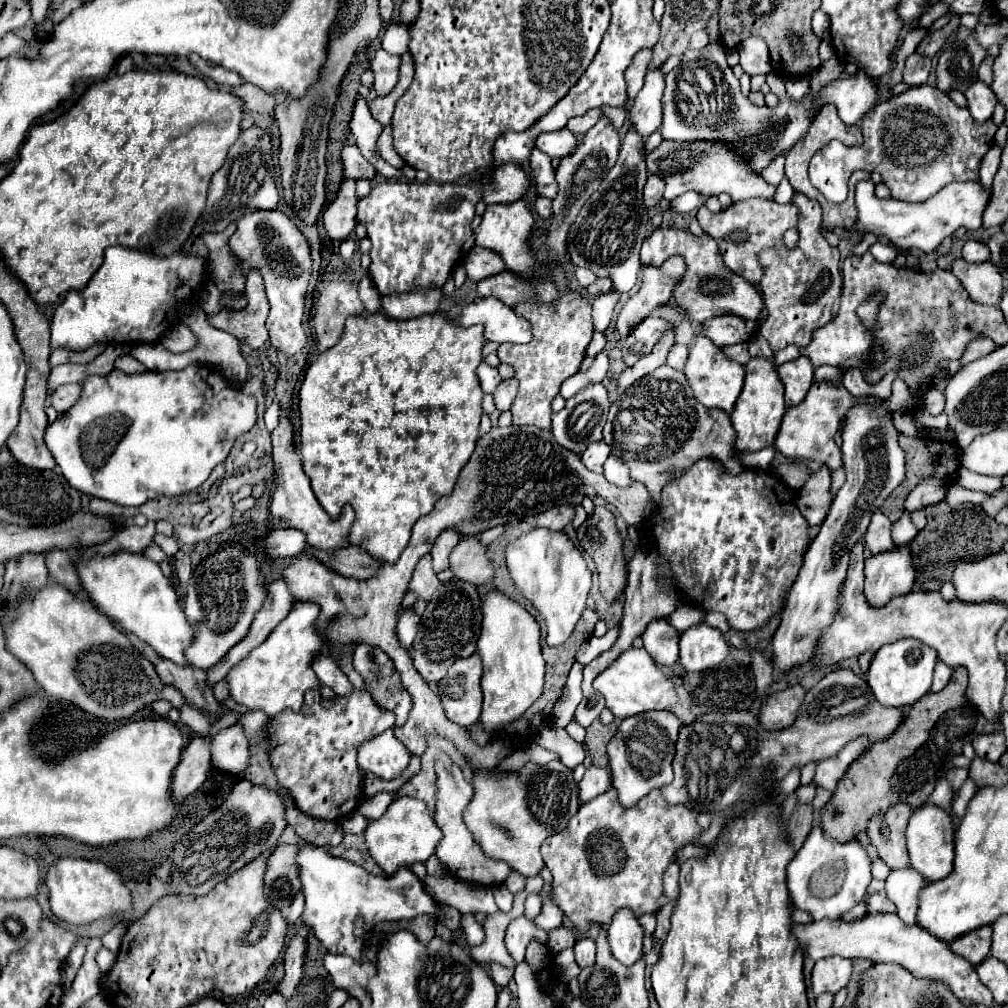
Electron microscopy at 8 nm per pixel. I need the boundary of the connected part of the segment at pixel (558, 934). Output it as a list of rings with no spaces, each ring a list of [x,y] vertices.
[[[555,928],[549,932],[549,948],[551,952],[561,952],[575,944],[575,936],[569,928]]]

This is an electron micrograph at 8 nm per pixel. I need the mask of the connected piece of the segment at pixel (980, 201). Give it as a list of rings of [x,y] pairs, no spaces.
[[[871,180],[857,184],[855,192],[855,204],[859,206],[857,228],[861,232],[887,236],[891,244],[895,244],[901,250],[917,248],[921,252],[933,252],[941,244],[941,240],[951,236],[957,228],[965,228],[967,232],[979,230],[981,214],[989,200],[989,194],[981,188],[981,184],[971,184],[971,182],[951,182],[925,202],[903,202],[895,198],[879,200],[875,198],[873,190],[875,184]]]

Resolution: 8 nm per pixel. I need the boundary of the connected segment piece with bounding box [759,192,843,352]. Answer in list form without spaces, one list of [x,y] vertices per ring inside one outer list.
[[[795,192],[793,196],[793,204],[799,208],[799,242],[795,250],[787,250],[785,246],[775,250],[775,252],[761,252],[761,262],[767,268],[763,280],[759,282],[761,286],[761,294],[765,300],[765,308],[769,312],[767,320],[761,324],[761,334],[767,338],[771,350],[781,350],[789,344],[797,344],[797,346],[807,346],[813,338],[813,332],[821,326],[825,326],[827,322],[831,322],[833,312],[835,312],[835,304],[841,296],[841,258],[839,258],[839,250],[831,248],[827,244],[827,240],[821,234],[821,208],[815,200],[805,198],[803,194]]]

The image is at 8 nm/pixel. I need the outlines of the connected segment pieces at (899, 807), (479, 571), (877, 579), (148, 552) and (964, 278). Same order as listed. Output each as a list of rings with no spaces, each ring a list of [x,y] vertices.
[[[895,804],[889,808],[887,814],[875,816],[869,824],[869,840],[871,846],[877,850],[879,858],[891,870],[905,870],[909,868],[909,856],[905,848],[905,828],[911,818],[913,810],[907,804]]]
[[[481,534],[463,536],[451,552],[451,570],[455,572],[455,576],[477,586],[487,584],[495,576],[487,546],[479,540],[479,536]]]
[[[901,546],[891,552],[875,554],[865,560],[865,598],[871,608],[883,608],[895,596],[911,590],[915,570],[909,548]]]
[[[149,544],[147,548],[145,548],[145,552],[143,552],[143,556],[147,556],[147,558],[151,558],[151,560],[155,560],[155,562],[159,562],[159,566],[163,566],[169,558],[161,552],[161,548],[157,546],[157,544]]]
[[[955,258],[951,272],[963,284],[973,302],[989,306],[999,304],[1003,290],[1003,276],[995,268],[995,264],[991,264],[991,260],[981,264],[969,264],[963,258]]]

